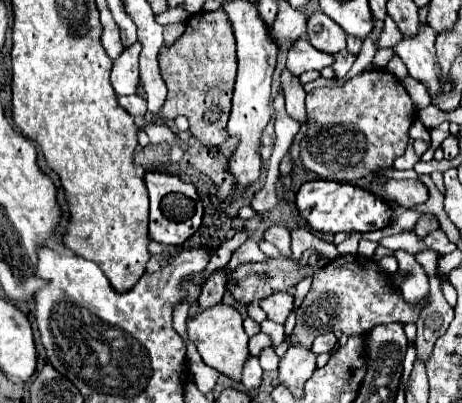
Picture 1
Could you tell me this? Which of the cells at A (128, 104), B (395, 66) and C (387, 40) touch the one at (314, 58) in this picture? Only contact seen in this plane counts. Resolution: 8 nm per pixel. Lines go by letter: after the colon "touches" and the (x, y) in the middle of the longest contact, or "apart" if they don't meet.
A: apart
B: apart
C: apart

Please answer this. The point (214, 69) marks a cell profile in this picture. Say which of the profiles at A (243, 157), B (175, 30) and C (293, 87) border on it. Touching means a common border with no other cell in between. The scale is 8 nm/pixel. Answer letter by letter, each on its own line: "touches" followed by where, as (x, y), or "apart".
A: touches (235, 70)
B: touches (178, 37)
C: apart

